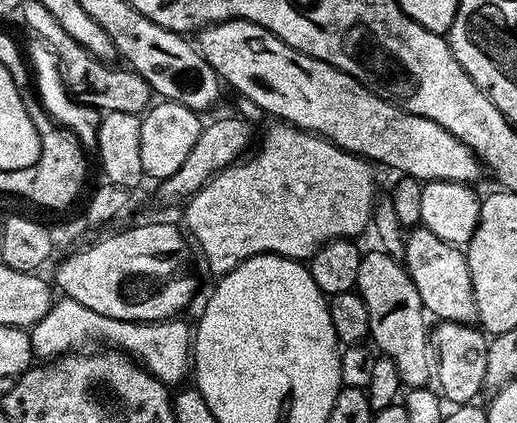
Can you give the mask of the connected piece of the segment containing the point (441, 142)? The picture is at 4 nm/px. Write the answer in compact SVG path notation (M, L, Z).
M227 20L221 24L210 24L206 28L199 29L198 37L198 51L204 60L212 69L216 71L216 75L220 77L225 85L228 84L241 97L250 99L256 102L262 108L265 114L269 117L275 118L277 121L285 124L290 124L294 128L303 128L305 132L315 132L317 136L324 137L325 140L331 140L332 143L337 144L338 147L344 148L347 152L355 152L357 156L364 157L369 162L375 162L377 165L385 164L388 168L393 168L396 174L403 174L405 176L412 176L414 179L421 182L429 180L445 180L446 182L458 182L459 184L466 184L469 186L475 185L476 179L482 173L482 165L480 159L473 154L469 148L458 138L454 138L454 134L450 134L442 126L438 126L438 122L430 122L430 118L422 118L418 114L410 114L404 108L399 108L397 104L390 100L384 100L382 97L372 92L365 84L360 84L350 74L339 72L334 66L330 66L326 62L322 62L313 56L302 54L298 50L294 50L286 42L282 42L270 30L266 30L262 26L258 26L254 22L246 22L245 20Z

